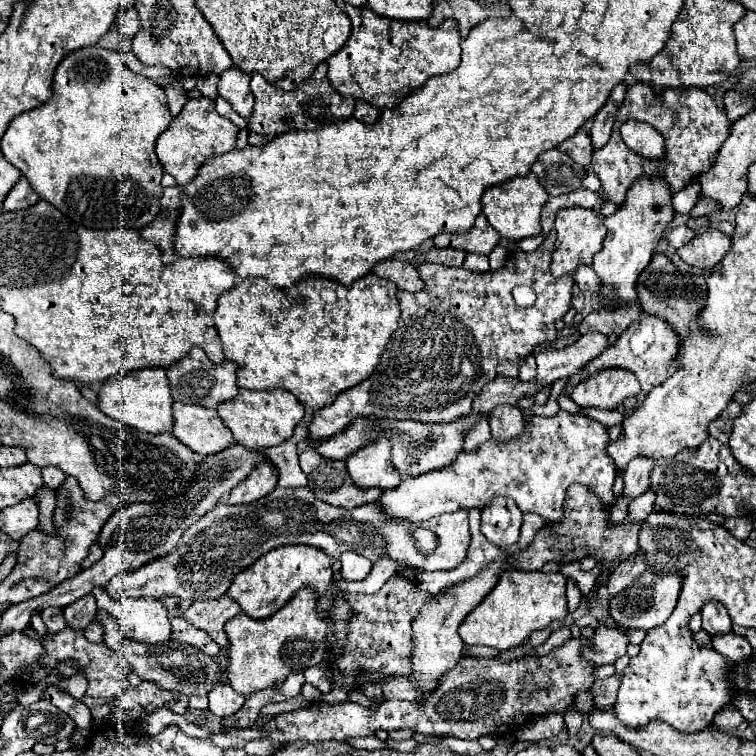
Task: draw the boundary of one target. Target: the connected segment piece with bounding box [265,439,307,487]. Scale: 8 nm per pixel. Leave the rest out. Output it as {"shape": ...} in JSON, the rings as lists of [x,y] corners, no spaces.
{"shape":[[[287,439],[279,447],[267,449],[265,453],[273,457],[277,469],[279,469],[279,485],[281,487],[301,487],[307,485],[307,477],[303,475],[299,461],[297,461],[297,443]]]}

